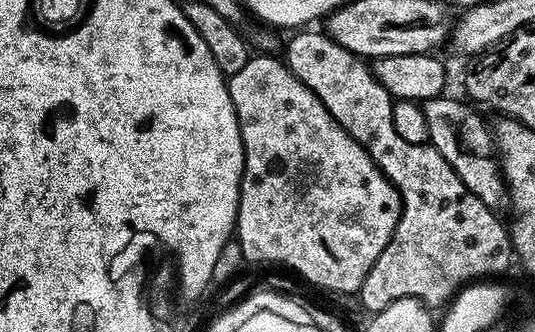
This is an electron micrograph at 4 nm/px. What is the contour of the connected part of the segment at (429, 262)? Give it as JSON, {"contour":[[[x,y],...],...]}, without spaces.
{"contour":[[[304,28],[296,34],[288,42],[288,55],[286,61],[290,72],[294,72],[294,76],[298,76],[298,80],[302,80],[302,84],[306,84],[306,88],[310,88],[310,92],[314,92],[314,96],[318,96],[318,100],[322,100],[322,104],[326,104],[326,108],[330,112],[330,116],[334,116],[334,120],[338,120],[338,124],[342,124],[342,128],[346,128],[346,132],[350,132],[350,136],[354,136],[354,140],[358,140],[358,144],[362,144],[368,149],[368,154],[374,160],[374,164],[379,170],[390,180],[390,184],[394,184],[394,188],[400,193],[402,200],[402,213],[398,224],[394,228],[394,236],[390,236],[390,244],[386,244],[386,248],[382,248],[382,256],[378,256],[378,260],[374,260],[374,268],[370,268],[370,272],[366,276],[366,280],[362,280],[358,291],[358,299],[362,305],[368,309],[368,312],[384,310],[394,300],[399,298],[419,298],[421,302],[429,307],[443,307],[456,297],[459,290],[465,286],[477,281],[488,280],[493,276],[504,276],[508,269],[511,268],[512,262],[514,266],[514,251],[512,249],[512,235],[509,227],[500,223],[500,218],[495,209],[486,204],[482,204],[482,200],[478,200],[478,196],[474,196],[474,192],[470,192],[470,188],[466,188],[466,184],[462,184],[462,180],[454,172],[454,168],[450,168],[450,164],[446,164],[446,160],[436,151],[431,144],[406,144],[406,140],[402,140],[402,136],[398,136],[398,132],[394,132],[394,116],[392,115],[392,103],[394,99],[389,96],[388,89],[385,88],[378,79],[373,76],[371,65],[360,55],[350,52],[346,48],[342,48],[342,44],[338,44],[333,38],[329,38],[327,33],[316,31],[316,28]]]}

